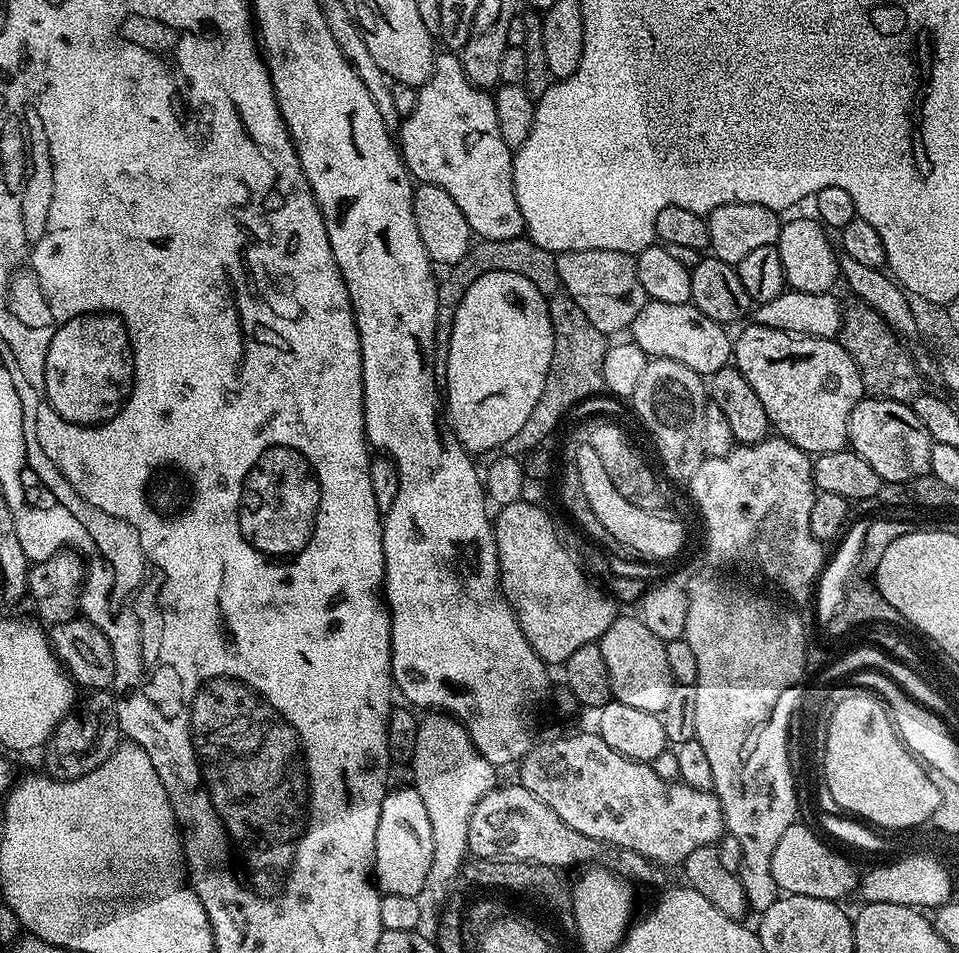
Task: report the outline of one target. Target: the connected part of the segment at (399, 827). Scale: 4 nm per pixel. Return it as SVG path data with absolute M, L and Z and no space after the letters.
M414 786L393 787L382 802L382 818L378 818L376 835L376 859L374 883L381 893L416 896L430 874L430 862L434 854L434 838L430 834L430 818L426 806L418 798Z

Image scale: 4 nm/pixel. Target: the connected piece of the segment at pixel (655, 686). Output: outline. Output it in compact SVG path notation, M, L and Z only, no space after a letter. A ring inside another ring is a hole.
M617 615L616 620L602 634L598 641L602 658L606 658L606 670L610 670L612 695L617 700L634 706L637 710L650 710L660 714L670 700L674 681L670 662L666 660L665 641L658 639L640 621L639 615Z

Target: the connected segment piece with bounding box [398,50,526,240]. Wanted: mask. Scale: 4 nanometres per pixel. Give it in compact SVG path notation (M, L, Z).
M444 50L437 55L430 78L418 89L414 110L403 117L398 131L398 147L409 173L421 184L442 186L442 190L454 198L458 210L466 214L466 222L470 222L473 233L480 240L505 240L525 235L522 210L512 181L514 152L502 142L496 101L487 91L474 87L455 51Z

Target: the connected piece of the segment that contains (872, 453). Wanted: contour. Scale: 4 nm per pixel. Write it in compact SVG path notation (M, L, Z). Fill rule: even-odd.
M865 398L857 402L848 423L848 444L880 475L881 481L893 484L913 480L930 473L930 450L933 441L918 422L914 410L907 403L883 398Z

